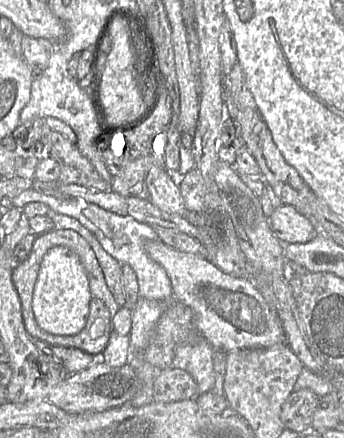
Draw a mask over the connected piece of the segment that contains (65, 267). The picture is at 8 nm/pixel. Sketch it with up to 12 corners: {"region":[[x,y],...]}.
{"region":[[78,256],[42,259],[32,296],[40,328],[80,333],[91,298]]}

